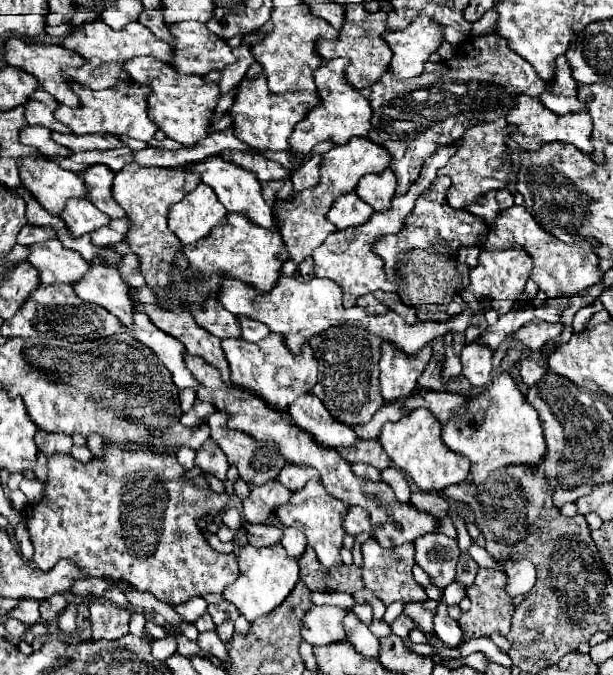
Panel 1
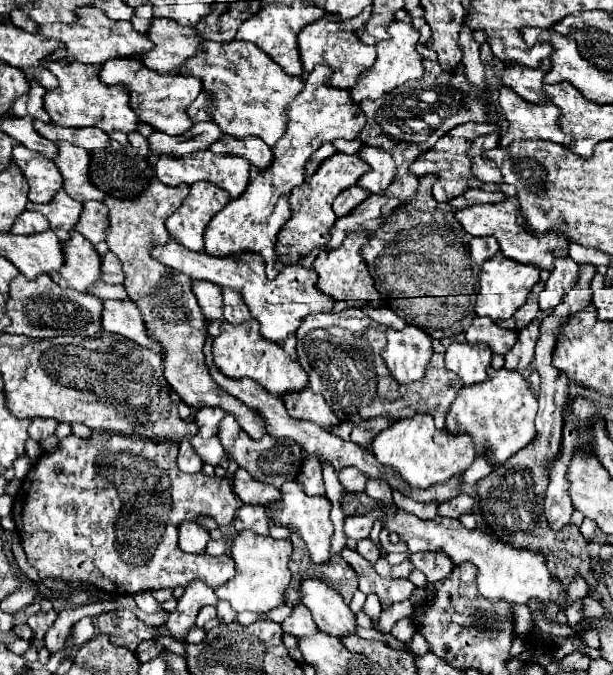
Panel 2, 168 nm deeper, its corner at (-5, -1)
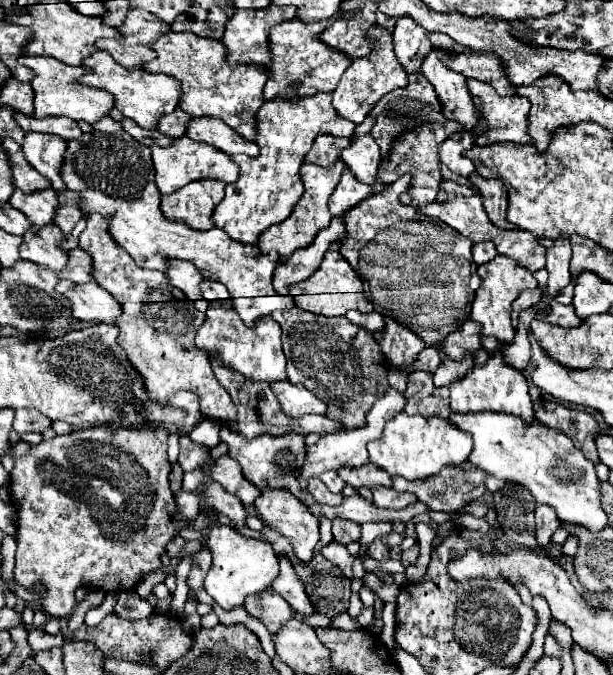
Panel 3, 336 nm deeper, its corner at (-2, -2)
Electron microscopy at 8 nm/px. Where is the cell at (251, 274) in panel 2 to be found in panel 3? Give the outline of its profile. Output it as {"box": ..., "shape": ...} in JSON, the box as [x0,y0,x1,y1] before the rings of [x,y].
{"box":[63,130,295,326],"shape":[[[95,130],[93,134],[83,134],[79,140],[69,140],[67,144],[69,144],[67,156],[63,162],[63,180],[65,180],[67,188],[81,194],[81,200],[83,200],[81,208],[87,216],[93,212],[99,212],[103,216],[113,218],[111,226],[109,226],[111,236],[117,240],[119,246],[123,246],[133,256],[133,260],[141,268],[165,270],[165,268],[169,268],[169,260],[175,260],[175,258],[189,260],[191,264],[195,264],[195,268],[199,268],[199,272],[203,272],[205,278],[219,280],[221,284],[225,284],[229,288],[229,292],[233,296],[233,308],[239,312],[241,320],[249,326],[255,326],[255,322],[261,316],[269,316],[273,310],[287,310],[287,308],[295,306],[293,296],[279,296],[273,290],[273,272],[279,262],[263,262],[263,254],[259,252],[257,246],[237,242],[219,228],[211,228],[205,232],[191,230],[183,222],[171,222],[163,216],[163,212],[159,208],[161,192],[155,186],[155,170],[153,170],[149,146],[143,146],[127,132],[105,134],[99,130]]]}

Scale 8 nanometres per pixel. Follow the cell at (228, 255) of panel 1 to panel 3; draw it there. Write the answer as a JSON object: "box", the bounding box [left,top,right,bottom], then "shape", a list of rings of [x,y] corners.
{"box":[213,94,357,244],"shape":[[[313,94],[313,96],[275,96],[273,100],[267,100],[263,104],[263,108],[259,108],[259,148],[261,154],[257,158],[249,158],[249,156],[233,156],[233,160],[239,164],[241,168],[241,176],[235,184],[227,184],[225,188],[225,198],[217,204],[215,212],[213,212],[213,222],[217,228],[223,228],[233,240],[239,242],[253,242],[257,244],[259,236],[271,228],[277,222],[283,222],[289,218],[289,214],[293,212],[293,206],[297,204],[299,196],[303,194],[303,182],[301,182],[301,174],[299,174],[299,166],[303,164],[305,154],[311,150],[311,144],[315,142],[315,138],[319,134],[331,134],[331,136],[351,136],[357,124],[345,120],[343,116],[339,116],[339,112],[333,108],[331,104],[331,94]]]}

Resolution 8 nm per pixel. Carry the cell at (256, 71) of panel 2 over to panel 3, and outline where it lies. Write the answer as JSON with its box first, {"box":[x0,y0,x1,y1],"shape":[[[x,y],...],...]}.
{"box":[143,32,269,140],"shape":[[[169,32],[167,36],[161,36],[155,42],[155,52],[157,58],[147,62],[143,68],[147,72],[173,76],[181,82],[183,96],[179,106],[183,112],[199,118],[219,118],[247,140],[257,138],[257,112],[265,102],[263,86],[269,80],[267,68],[261,64],[229,64],[227,50],[221,40],[199,38],[191,32]]]}

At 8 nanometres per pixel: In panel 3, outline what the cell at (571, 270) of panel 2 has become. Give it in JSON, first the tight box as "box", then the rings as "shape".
{"box":[547,238,571,298],"shape":[[[567,238],[555,240],[555,246],[547,250],[547,270],[549,270],[549,282],[547,282],[547,296],[555,298],[569,282],[569,260],[571,260],[571,246]]]}

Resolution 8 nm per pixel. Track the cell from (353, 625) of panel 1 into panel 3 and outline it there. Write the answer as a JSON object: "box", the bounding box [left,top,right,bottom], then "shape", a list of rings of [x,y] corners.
{"box":[273,558,317,616],"shape":[[[281,558],[281,572],[279,576],[273,580],[273,590],[277,594],[281,594],[297,614],[301,616],[313,616],[317,614],[317,608],[315,604],[311,602],[311,598],[305,594],[305,586],[303,586],[303,580],[297,576],[293,564],[287,560],[287,558]]]}

